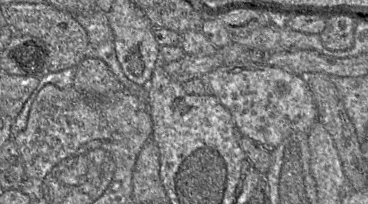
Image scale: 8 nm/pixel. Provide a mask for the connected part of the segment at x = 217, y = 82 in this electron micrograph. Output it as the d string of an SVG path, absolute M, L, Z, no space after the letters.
M234 63L216 68L200 79L206 85L209 93L217 97L220 103L230 112L239 136L248 137L268 149L277 147L293 133L308 133L318 120L317 107L305 77L284 69L267 64Z

